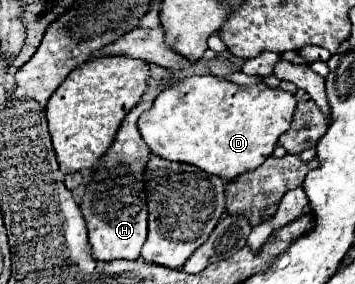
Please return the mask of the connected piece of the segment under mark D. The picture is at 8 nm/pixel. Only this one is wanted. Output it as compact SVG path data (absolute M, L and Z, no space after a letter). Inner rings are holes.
M185 76L165 86L165 90L155 98L153 106L139 116L139 132L145 144L153 154L165 160L177 160L193 164L209 174L219 178L237 178L241 172L255 170L265 162L267 156L273 154L277 140L283 132L289 130L291 118L295 112L295 100L291 92L281 88L271 88L267 84L239 86L229 80L221 80L217 76Z

